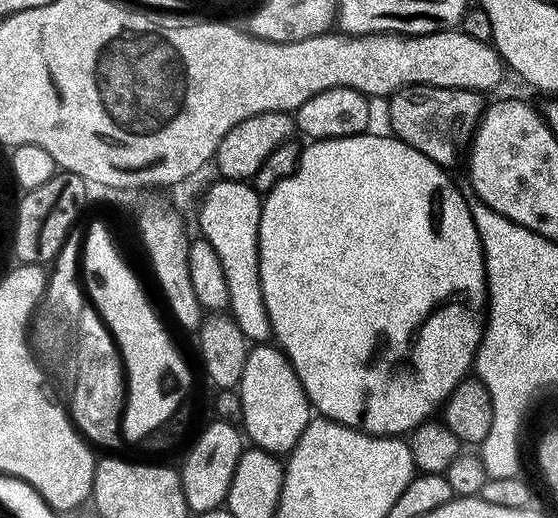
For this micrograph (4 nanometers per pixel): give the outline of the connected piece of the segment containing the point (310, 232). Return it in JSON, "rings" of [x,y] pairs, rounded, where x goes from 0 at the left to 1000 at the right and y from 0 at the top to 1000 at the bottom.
{"rings":[[[649,259],[642,263],[597,264],[593,268],[566,268],[563,274],[552,276],[552,286],[548,280],[541,288],[539,322],[530,330],[529,338],[496,351],[496,359],[489,359],[486,369],[477,373],[471,386],[468,436],[464,438],[464,542],[468,544],[468,560],[475,575],[478,604],[486,616],[486,637],[491,654],[496,658],[498,670],[505,672],[509,683],[514,685],[514,697],[525,707],[525,714],[532,722],[532,730],[539,737],[552,772],[557,774],[559,790],[573,805],[602,811],[608,819],[616,819],[627,826],[642,826],[643,832],[658,834],[663,842],[720,844],[724,838],[735,838],[749,819],[758,819],[763,811],[774,809],[781,801],[780,793],[785,797],[796,786],[801,770],[812,761],[814,749],[830,734],[839,732],[851,701],[851,685],[858,674],[858,662],[866,651],[866,629],[873,606],[873,531],[869,529],[869,498],[862,483],[862,459],[855,452],[855,436],[848,429],[844,396],[839,380],[830,380],[823,373],[821,359],[801,342],[806,338],[789,317],[778,317],[769,305],[762,305],[762,297],[740,290],[740,282],[710,270],[706,261],[661,261]]]}

